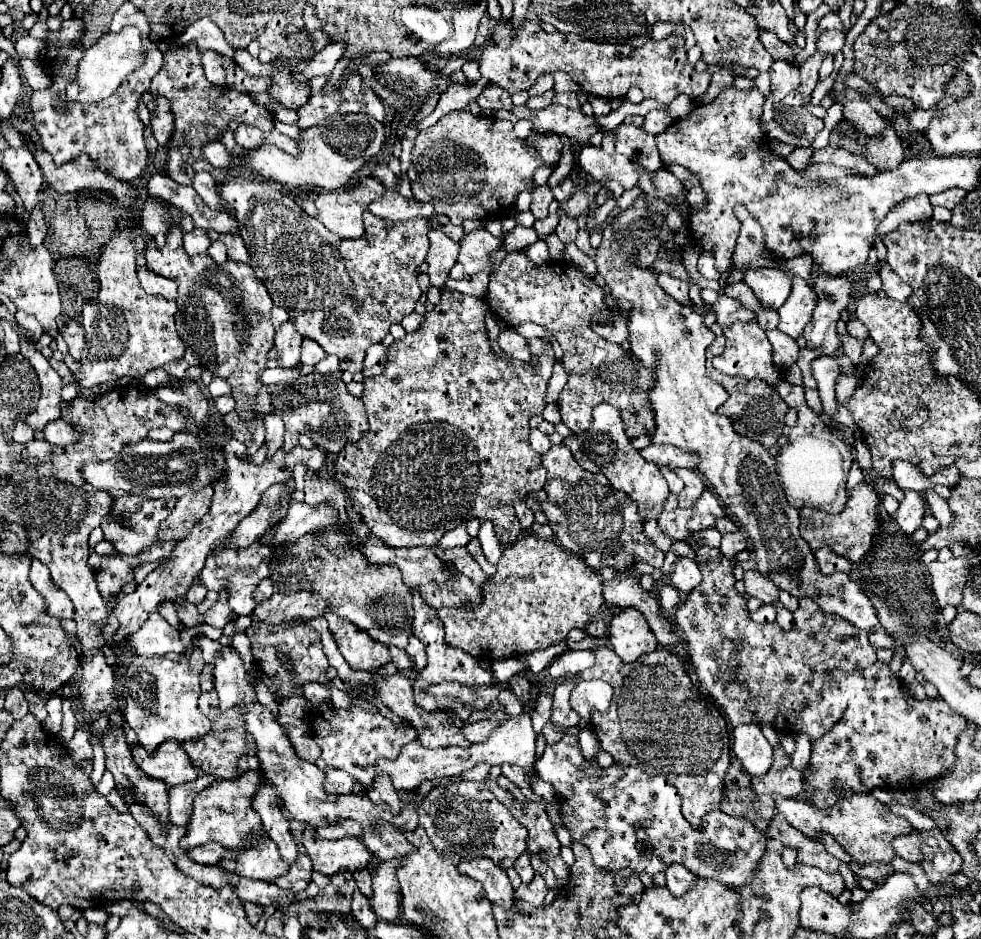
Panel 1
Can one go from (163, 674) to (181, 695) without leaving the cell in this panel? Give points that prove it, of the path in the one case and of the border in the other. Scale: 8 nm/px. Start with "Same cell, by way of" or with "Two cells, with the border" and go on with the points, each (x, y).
Same cell, by way of (171, 694)

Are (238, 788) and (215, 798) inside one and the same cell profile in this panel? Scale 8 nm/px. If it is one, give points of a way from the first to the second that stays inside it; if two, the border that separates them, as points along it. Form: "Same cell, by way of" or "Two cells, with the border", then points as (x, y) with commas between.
Same cell, by way of (227, 793)

